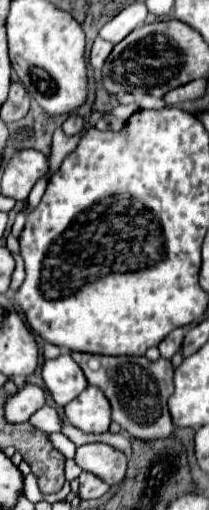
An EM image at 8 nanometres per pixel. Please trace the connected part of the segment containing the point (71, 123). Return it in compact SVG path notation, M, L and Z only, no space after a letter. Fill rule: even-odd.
M69 116L65 122L63 122L63 132L65 132L65 136L75 136L75 134L79 134L79 130L83 128L83 118L79 118L79 116Z

